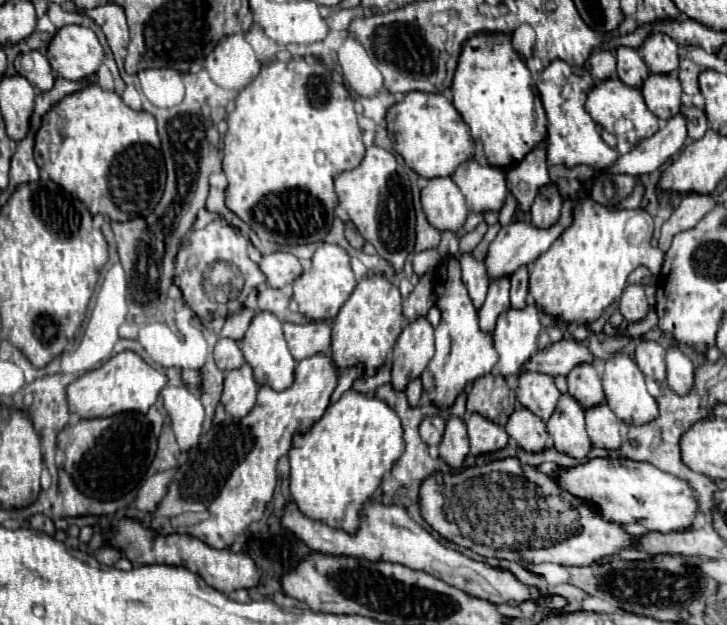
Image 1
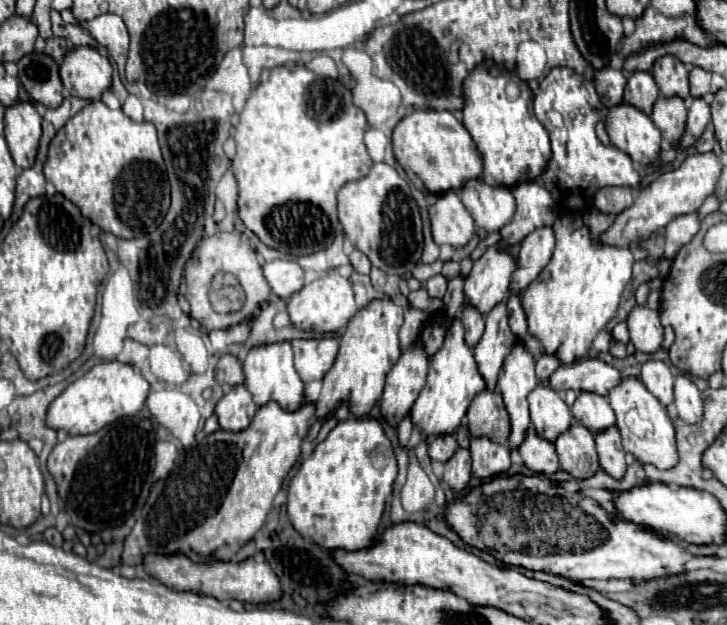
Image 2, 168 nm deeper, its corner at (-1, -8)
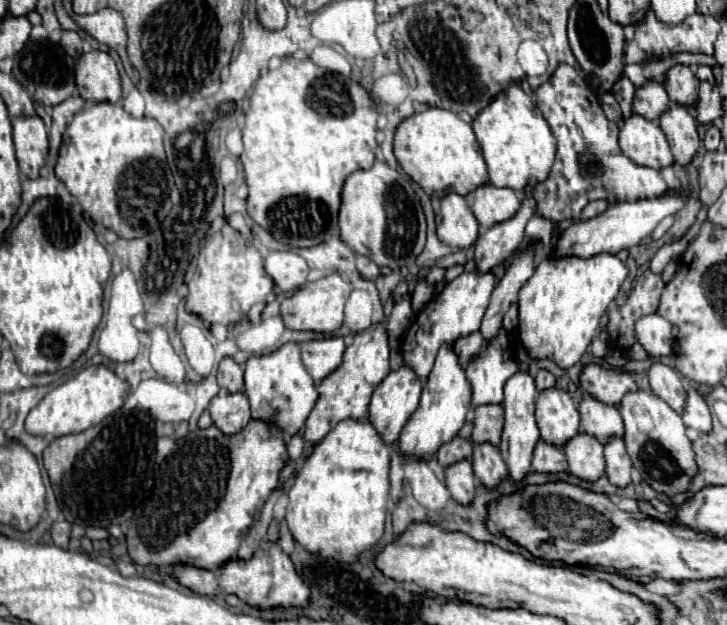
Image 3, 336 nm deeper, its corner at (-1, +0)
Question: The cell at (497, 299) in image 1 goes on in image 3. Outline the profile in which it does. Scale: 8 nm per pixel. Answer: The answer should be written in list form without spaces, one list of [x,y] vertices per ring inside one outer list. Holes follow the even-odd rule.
[[[501,329],[465,369],[467,381],[471,383],[471,409],[479,405],[501,405],[503,385],[515,371],[517,363],[511,357],[509,335]]]

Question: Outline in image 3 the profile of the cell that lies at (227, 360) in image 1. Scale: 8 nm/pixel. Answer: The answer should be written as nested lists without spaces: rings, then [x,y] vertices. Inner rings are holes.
[[[225,357],[217,369],[217,383],[229,393],[243,391],[243,367],[237,365],[231,357]]]

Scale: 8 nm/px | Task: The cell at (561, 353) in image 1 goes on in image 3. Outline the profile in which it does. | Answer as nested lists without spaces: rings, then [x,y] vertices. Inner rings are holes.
[[[597,363],[587,365],[579,379],[581,379],[579,385],[583,391],[587,391],[597,401],[615,405],[615,407],[619,407],[619,403],[627,391],[639,391],[637,383],[633,381],[633,377],[629,373],[603,369]]]

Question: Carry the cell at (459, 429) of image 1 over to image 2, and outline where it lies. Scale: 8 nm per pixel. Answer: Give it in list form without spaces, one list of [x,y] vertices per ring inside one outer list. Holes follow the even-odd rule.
[[[459,447],[455,455],[445,463],[443,483],[453,489],[465,489],[471,479],[471,455],[469,449]]]

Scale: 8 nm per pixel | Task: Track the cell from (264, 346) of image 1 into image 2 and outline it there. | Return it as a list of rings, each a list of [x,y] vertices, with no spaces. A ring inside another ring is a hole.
[[[289,341],[253,345],[243,361],[243,373],[247,389],[251,391],[257,407],[261,407],[267,401],[277,401],[283,409],[295,411],[303,403],[303,381],[299,379],[293,367],[293,351]]]

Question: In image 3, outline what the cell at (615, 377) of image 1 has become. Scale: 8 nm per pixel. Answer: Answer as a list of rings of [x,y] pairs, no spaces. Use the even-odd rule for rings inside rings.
[[[647,391],[627,393],[619,405],[619,411],[625,421],[627,453],[643,481],[667,497],[687,493],[691,479],[699,473],[699,467],[681,415],[673,411],[663,399]]]

